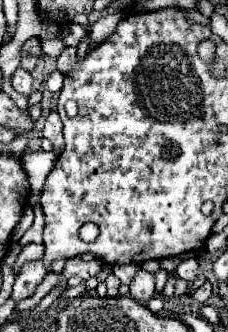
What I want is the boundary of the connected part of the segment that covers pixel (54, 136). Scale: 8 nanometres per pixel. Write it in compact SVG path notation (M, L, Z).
M51 112L45 120L45 138L50 140L55 154L61 154L65 142L63 142L63 126L57 112Z

